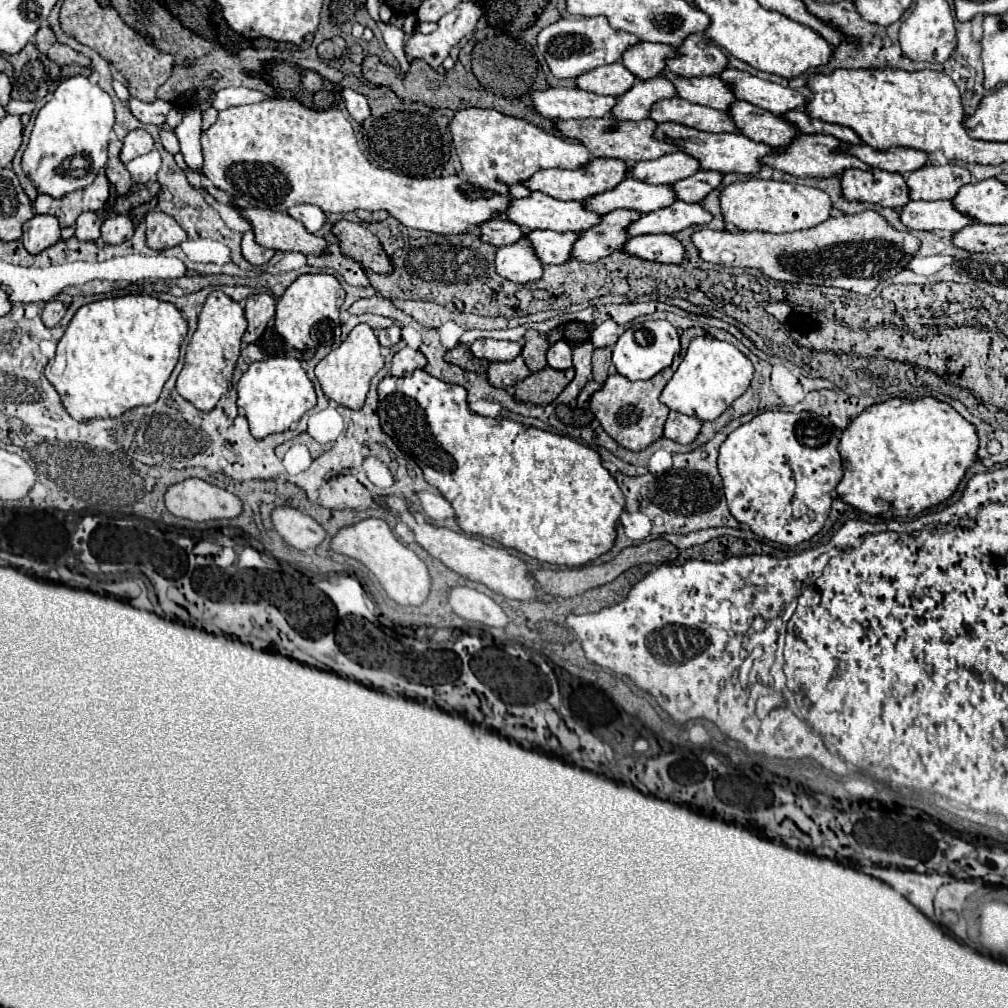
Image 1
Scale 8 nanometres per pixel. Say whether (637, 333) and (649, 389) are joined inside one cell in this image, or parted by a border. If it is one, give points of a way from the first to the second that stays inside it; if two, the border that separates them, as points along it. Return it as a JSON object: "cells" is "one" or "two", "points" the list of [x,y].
{"cells":"two","points":[[614,372],[625,376],[628,380],[644,381],[650,380],[650,378],[656,376],[664,368],[670,367]]}

